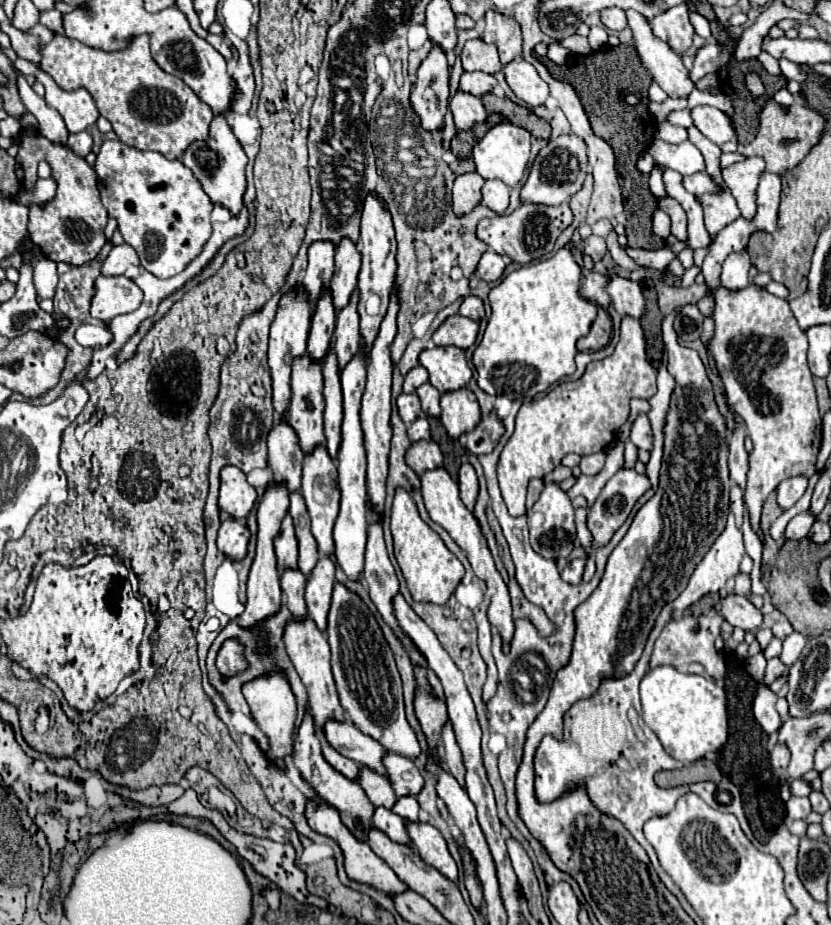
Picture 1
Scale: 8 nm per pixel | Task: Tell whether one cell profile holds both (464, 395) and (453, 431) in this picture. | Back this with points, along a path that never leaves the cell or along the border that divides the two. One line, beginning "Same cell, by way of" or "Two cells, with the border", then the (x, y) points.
Same cell, by way of (456, 408)

